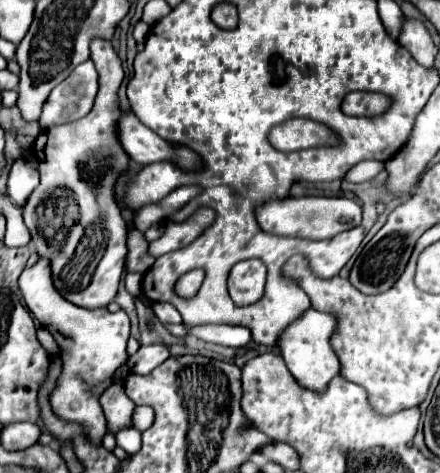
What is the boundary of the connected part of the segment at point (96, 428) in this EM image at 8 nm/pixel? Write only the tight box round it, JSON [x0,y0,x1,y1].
[19,258,129,442]

